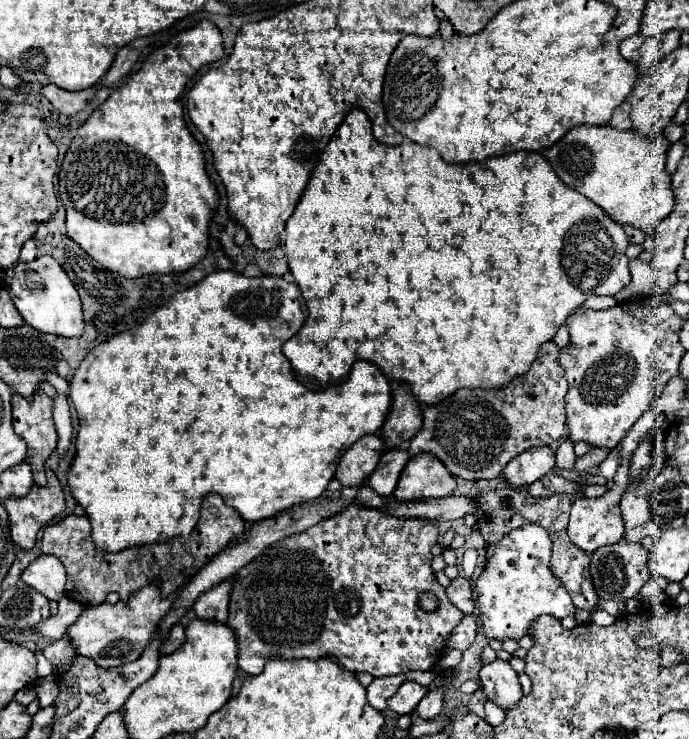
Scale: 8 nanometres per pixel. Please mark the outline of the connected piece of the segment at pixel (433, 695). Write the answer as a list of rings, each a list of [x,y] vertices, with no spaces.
[[[438,688],[438,690],[430,690],[430,692],[420,700],[420,704],[418,704],[418,708],[416,708],[418,716],[424,718],[424,720],[432,720],[434,716],[440,714],[440,710],[442,710],[442,690],[440,690],[440,688]]]

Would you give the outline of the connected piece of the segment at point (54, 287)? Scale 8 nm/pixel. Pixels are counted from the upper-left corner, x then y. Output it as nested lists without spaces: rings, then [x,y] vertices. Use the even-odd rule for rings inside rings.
[[[40,256],[34,262],[18,262],[10,282],[10,298],[24,322],[34,330],[56,334],[56,336],[80,336],[84,332],[84,318],[80,296],[68,274],[52,256]]]

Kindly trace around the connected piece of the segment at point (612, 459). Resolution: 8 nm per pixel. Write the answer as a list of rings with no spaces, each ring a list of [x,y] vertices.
[[[614,448],[614,450],[610,452],[610,456],[598,466],[600,476],[604,476],[606,480],[612,480],[614,474],[616,474],[616,468],[618,468],[618,460],[620,460],[620,456],[618,456],[618,450]]]

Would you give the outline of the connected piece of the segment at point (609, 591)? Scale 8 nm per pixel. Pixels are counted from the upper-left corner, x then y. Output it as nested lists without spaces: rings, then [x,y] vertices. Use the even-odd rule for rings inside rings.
[[[620,540],[618,544],[604,546],[590,556],[590,574],[594,588],[602,600],[626,600],[634,598],[638,590],[650,580],[652,572],[648,570],[648,552],[640,542]]]

